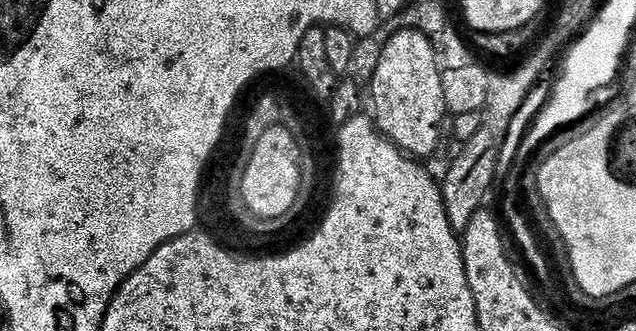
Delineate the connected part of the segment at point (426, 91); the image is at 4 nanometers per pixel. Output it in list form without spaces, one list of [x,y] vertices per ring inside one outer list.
[[[403,28],[392,35],[390,42],[386,42],[386,50],[382,50],[378,70],[374,70],[370,112],[376,127],[401,152],[413,158],[425,158],[440,144],[439,124],[446,117],[440,74],[428,36],[412,28]]]

